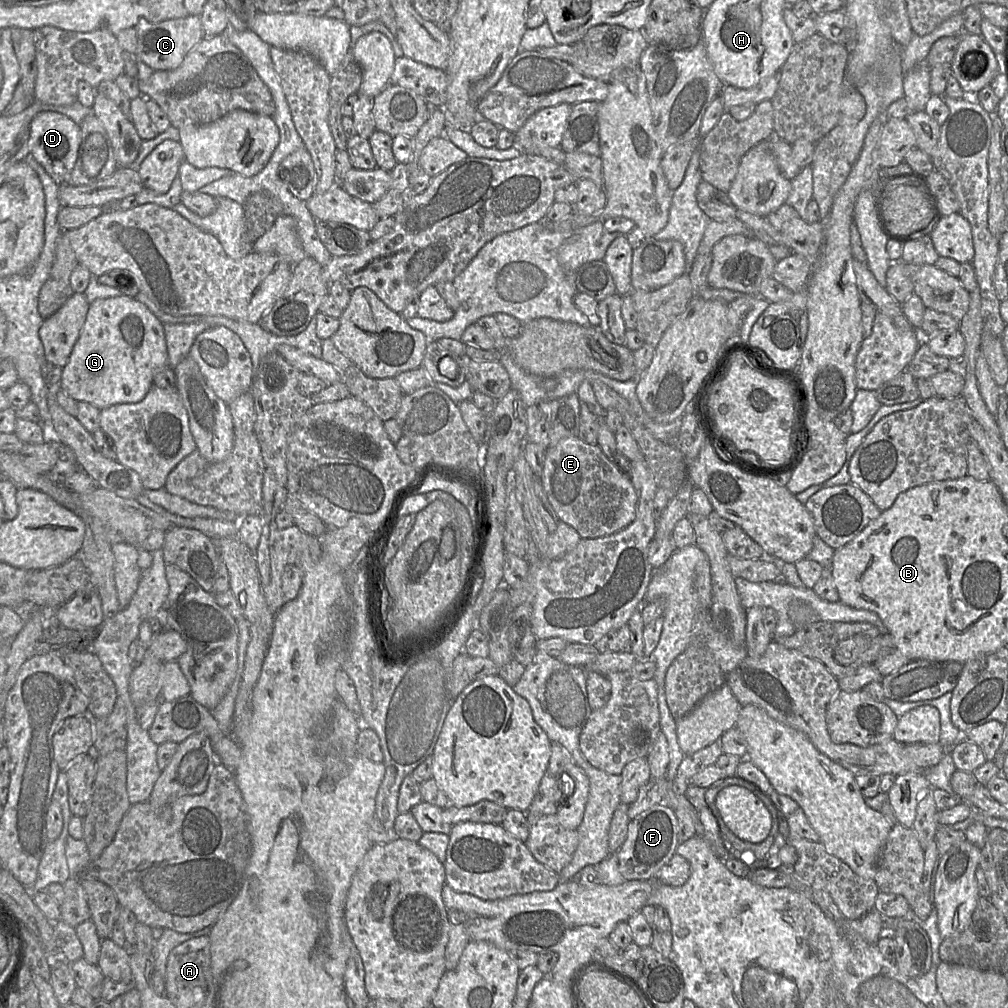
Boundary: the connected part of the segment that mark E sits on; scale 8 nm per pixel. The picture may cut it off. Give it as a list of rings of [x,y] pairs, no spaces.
[[[578,436],[561,439],[546,449],[542,485],[559,520],[574,528],[581,538],[614,534],[636,517],[637,493],[601,448],[585,443]]]

